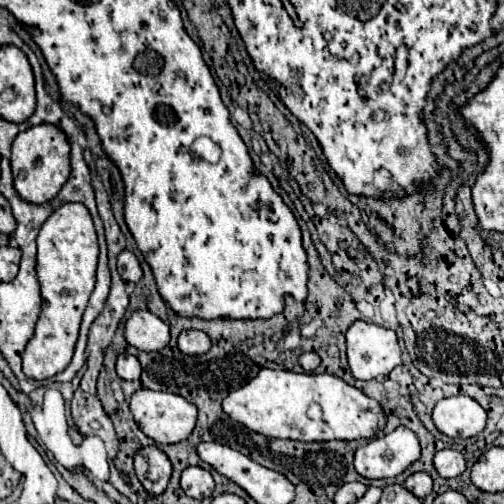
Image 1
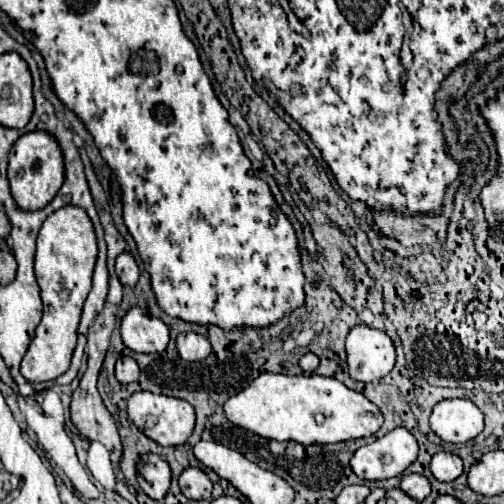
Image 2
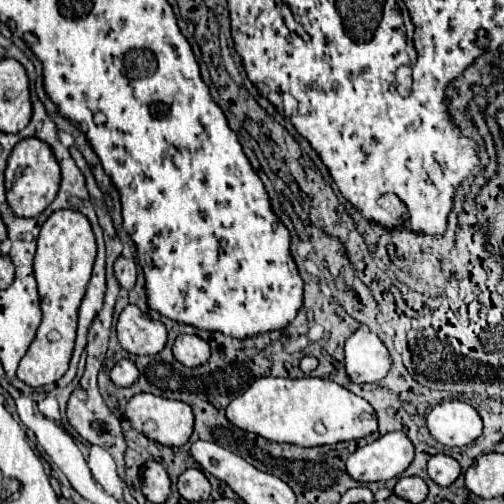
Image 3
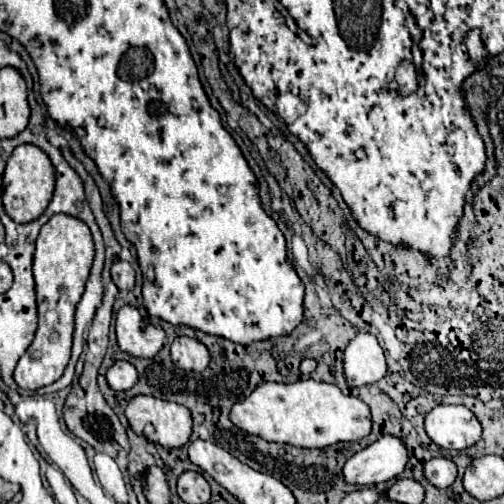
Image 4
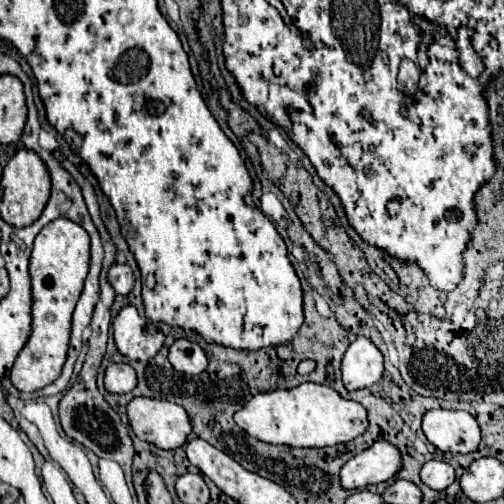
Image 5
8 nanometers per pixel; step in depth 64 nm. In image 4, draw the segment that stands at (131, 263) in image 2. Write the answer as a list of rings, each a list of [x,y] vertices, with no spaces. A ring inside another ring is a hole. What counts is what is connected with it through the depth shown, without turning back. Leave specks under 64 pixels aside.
[[[116,260],[112,264],[112,280],[116,282],[118,290],[132,290],[134,288],[134,268],[130,262],[124,262],[124,260]]]

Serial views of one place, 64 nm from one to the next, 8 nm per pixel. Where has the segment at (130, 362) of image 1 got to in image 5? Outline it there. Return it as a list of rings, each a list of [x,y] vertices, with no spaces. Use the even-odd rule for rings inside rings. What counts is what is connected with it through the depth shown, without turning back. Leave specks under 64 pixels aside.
[[[110,364],[106,368],[106,376],[104,376],[104,386],[108,392],[112,394],[124,394],[130,392],[136,386],[136,372],[130,364]]]

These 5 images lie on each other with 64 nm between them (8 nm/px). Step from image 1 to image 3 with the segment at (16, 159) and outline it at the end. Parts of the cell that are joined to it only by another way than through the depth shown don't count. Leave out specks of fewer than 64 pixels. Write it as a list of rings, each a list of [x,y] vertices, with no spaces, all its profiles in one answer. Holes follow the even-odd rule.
[[[36,136],[20,140],[10,152],[6,166],[6,198],[14,214],[38,216],[54,200],[58,188],[60,188],[60,164],[52,148],[48,148],[48,144],[44,144],[44,140]]]

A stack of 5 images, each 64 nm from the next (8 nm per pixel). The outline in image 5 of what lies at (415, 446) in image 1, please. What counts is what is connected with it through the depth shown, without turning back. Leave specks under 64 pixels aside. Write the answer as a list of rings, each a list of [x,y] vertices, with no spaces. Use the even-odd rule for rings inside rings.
[[[378,440],[364,452],[352,456],[340,470],[342,488],[356,490],[370,484],[386,482],[400,472],[400,450],[388,442]]]

